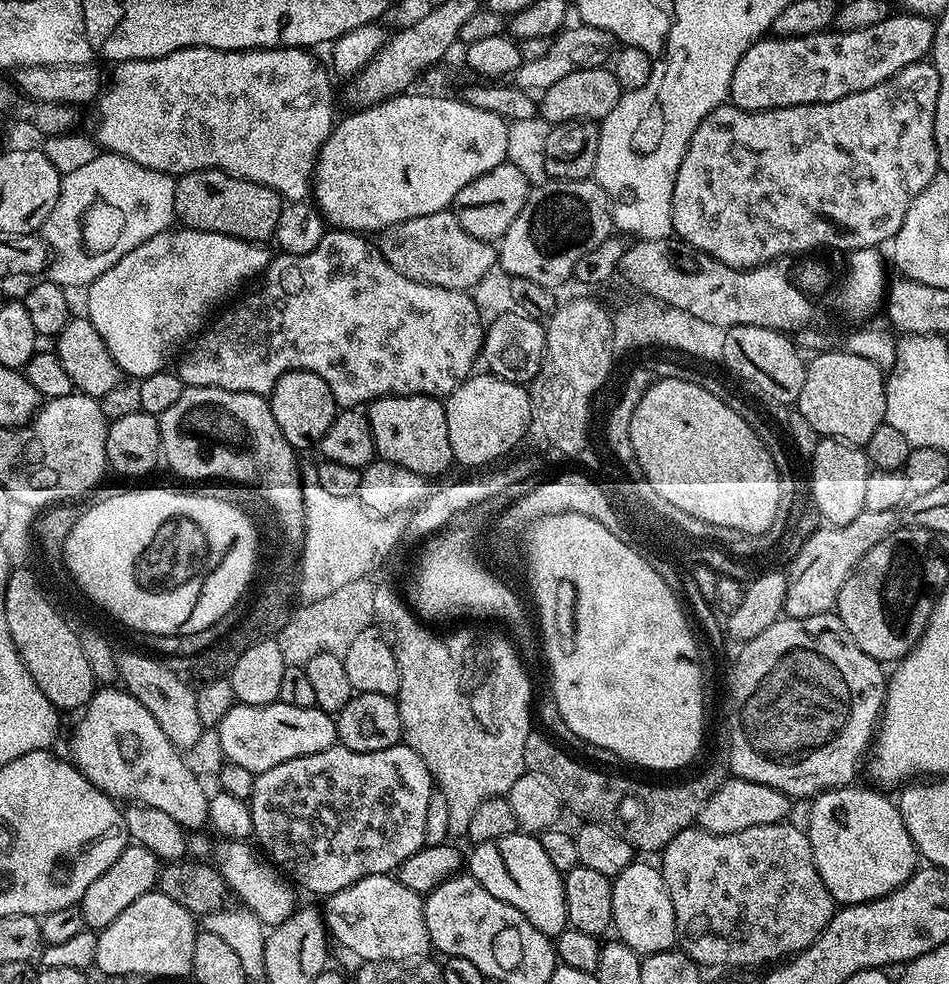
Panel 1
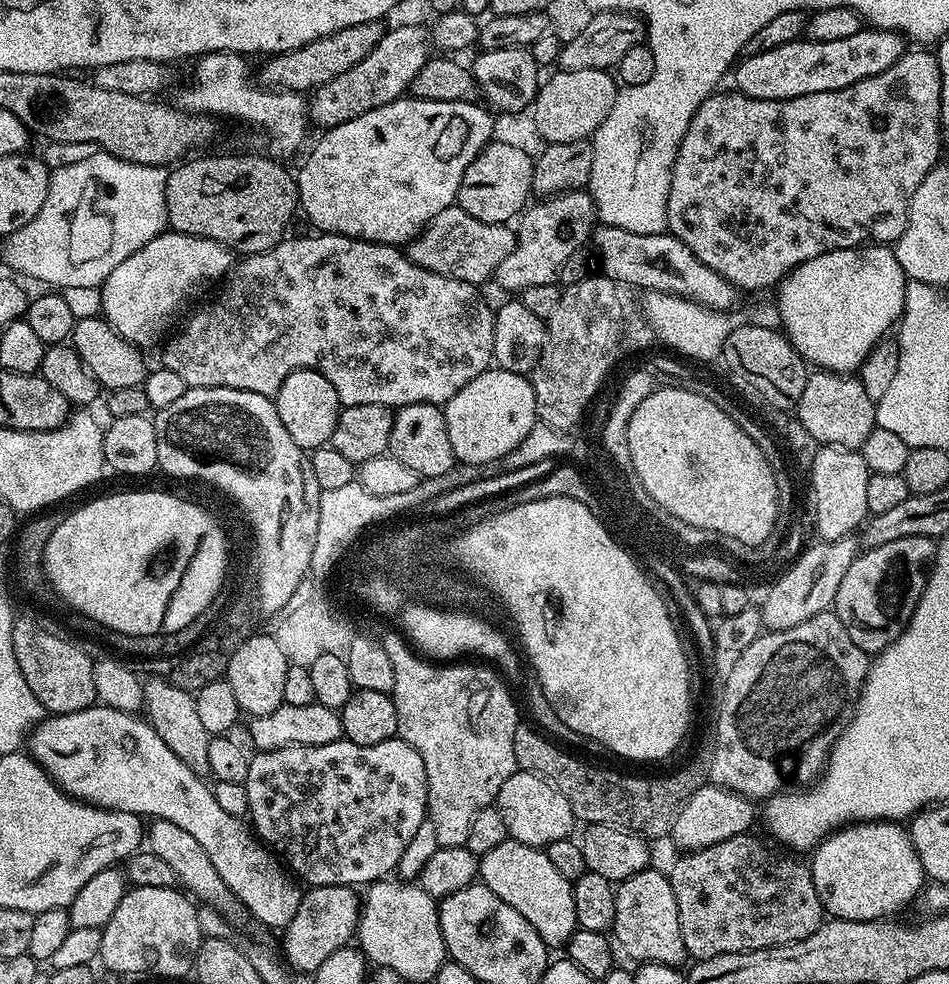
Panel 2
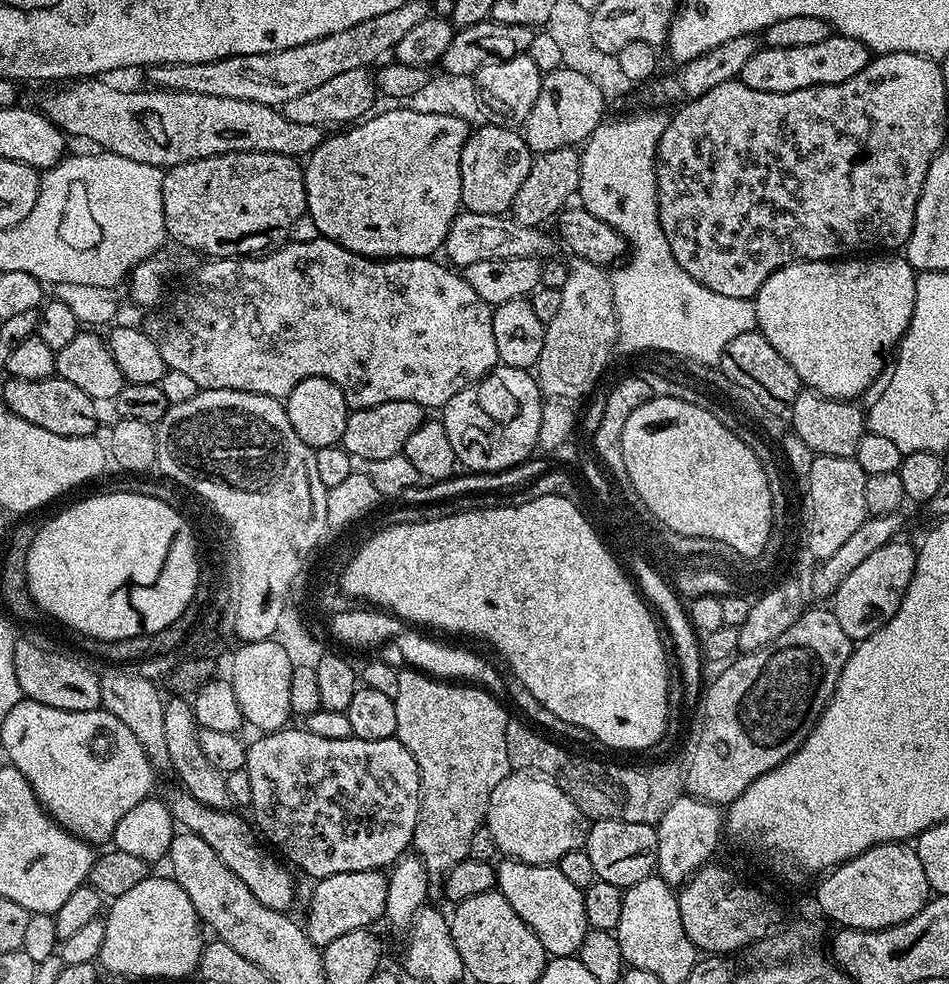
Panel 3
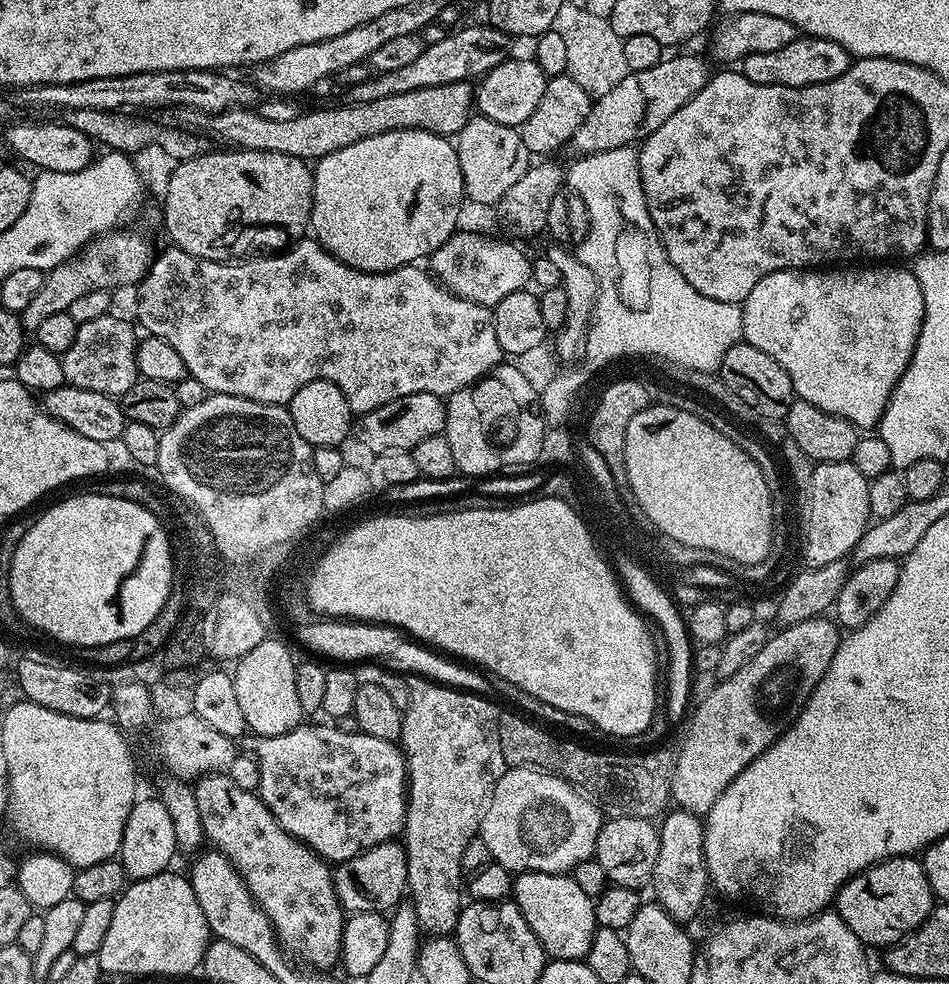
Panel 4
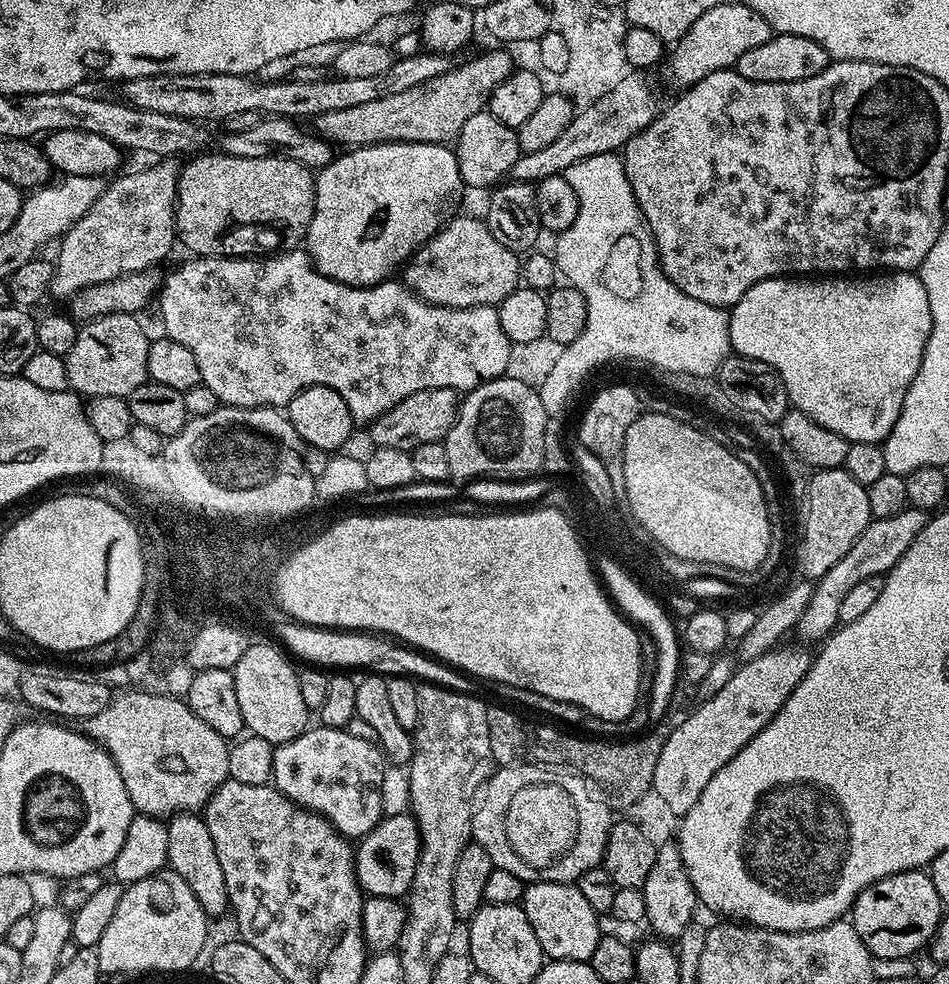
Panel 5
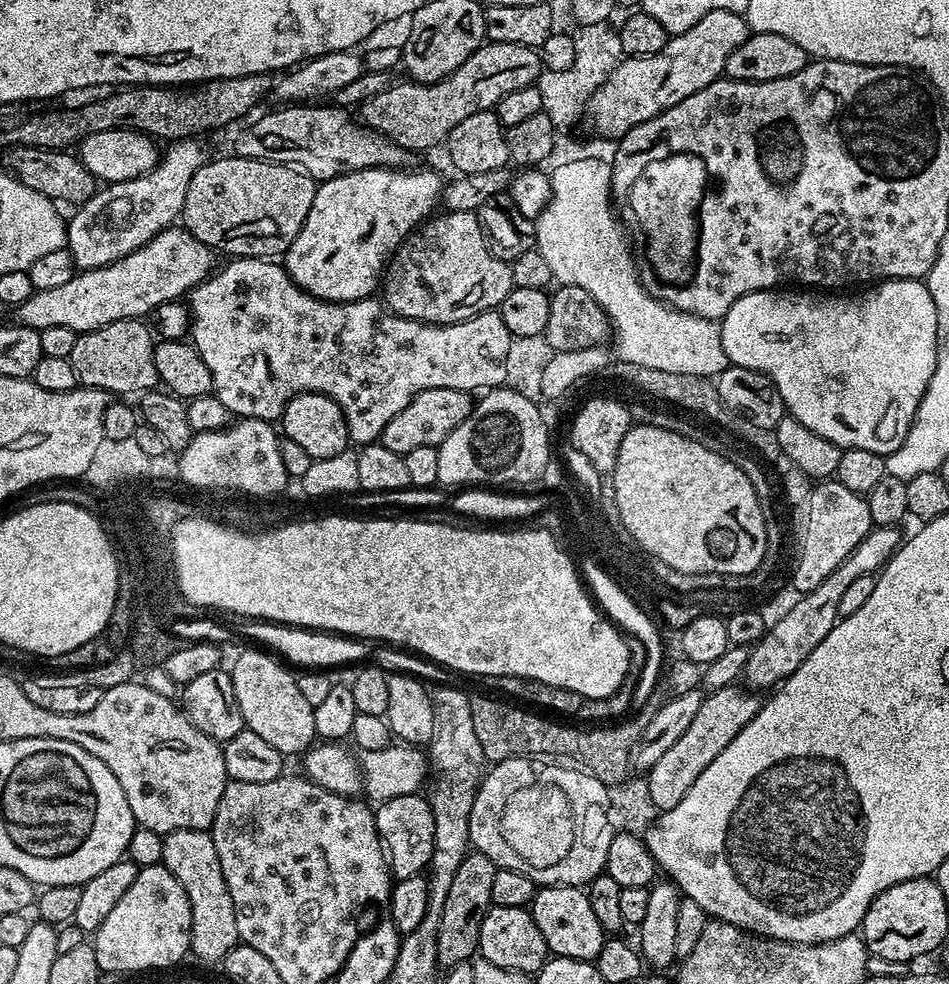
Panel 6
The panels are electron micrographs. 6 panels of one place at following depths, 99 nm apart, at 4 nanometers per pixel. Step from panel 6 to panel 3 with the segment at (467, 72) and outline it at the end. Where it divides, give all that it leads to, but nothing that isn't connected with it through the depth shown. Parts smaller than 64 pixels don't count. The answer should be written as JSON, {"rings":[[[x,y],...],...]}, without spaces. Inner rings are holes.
{"rings":[[[80,78],[57,87],[60,89],[50,93],[44,100],[44,115],[69,137],[81,136],[97,149],[113,152],[122,158],[130,158],[134,162],[149,164],[161,170],[201,160],[207,156],[221,156],[231,152],[269,152],[304,158],[315,152],[316,147],[326,139],[324,128],[298,126],[298,122],[290,122],[290,118],[286,118],[279,107],[271,104],[246,102],[242,98],[214,98],[210,94],[167,90],[127,92],[124,88],[107,88],[104,82],[100,78]]]}

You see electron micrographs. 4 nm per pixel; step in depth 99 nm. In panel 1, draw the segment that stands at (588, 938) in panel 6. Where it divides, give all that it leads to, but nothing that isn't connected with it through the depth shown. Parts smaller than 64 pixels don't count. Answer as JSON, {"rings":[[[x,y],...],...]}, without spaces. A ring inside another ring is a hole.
{"rings":[[[517,830],[506,838],[498,838],[490,842],[482,842],[471,849],[472,857],[467,857],[466,868],[476,881],[494,898],[502,898],[514,910],[518,910],[543,936],[555,938],[564,933],[568,927],[568,915],[566,914],[566,894],[564,893],[564,878],[554,866],[550,863],[550,858],[546,850],[542,850],[539,839],[535,835],[529,834],[523,830]]]}

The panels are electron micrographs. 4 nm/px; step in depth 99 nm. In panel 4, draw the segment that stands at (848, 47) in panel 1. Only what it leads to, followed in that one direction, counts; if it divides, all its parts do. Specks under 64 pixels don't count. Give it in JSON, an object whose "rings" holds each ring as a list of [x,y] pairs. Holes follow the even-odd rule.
{"rings":[[[801,35],[790,46],[782,46],[782,50],[766,50],[762,54],[750,54],[739,61],[738,70],[750,82],[758,82],[758,86],[814,86],[822,82],[830,82],[838,78],[838,74],[846,74],[846,70],[854,63],[852,53],[847,52],[841,44],[827,40],[821,36]]]}

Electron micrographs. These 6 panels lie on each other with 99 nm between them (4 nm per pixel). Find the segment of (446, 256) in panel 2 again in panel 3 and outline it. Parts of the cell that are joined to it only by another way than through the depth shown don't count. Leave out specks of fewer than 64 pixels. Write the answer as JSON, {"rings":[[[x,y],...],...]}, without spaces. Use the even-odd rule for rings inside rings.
{"rings":[[[461,211],[454,218],[450,230],[444,239],[442,249],[443,255],[448,255],[447,259],[453,265],[461,269],[470,267],[474,262],[490,262],[491,260],[530,260],[533,258],[548,258],[553,255],[557,241],[544,233],[540,228],[527,228],[522,226],[516,220],[513,220],[508,214],[478,214],[477,212]]]}

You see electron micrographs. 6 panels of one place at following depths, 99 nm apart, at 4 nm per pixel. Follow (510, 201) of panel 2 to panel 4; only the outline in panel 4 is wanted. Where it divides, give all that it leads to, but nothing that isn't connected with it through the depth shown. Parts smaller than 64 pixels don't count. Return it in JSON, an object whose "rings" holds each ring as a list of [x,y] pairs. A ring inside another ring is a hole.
{"rings":[[[479,114],[473,115],[466,122],[466,126],[462,126],[454,143],[458,154],[458,166],[462,170],[464,195],[471,203],[473,200],[476,204],[499,205],[502,194],[506,194],[506,190],[510,190],[510,186],[514,186],[514,182],[518,182],[518,178],[522,178],[522,174],[526,174],[530,167],[530,153],[526,150],[519,131],[510,126],[502,126],[502,122],[494,122]]]}

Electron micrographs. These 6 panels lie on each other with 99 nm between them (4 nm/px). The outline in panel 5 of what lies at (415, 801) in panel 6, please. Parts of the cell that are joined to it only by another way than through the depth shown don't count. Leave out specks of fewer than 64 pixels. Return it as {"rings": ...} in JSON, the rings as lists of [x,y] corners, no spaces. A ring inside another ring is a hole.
{"rings":[[[407,811],[396,812],[393,816],[385,815],[378,826],[374,826],[374,830],[367,832],[355,845],[354,855],[361,889],[368,896],[381,896],[391,900],[407,897],[420,857],[420,831],[416,819]]]}

